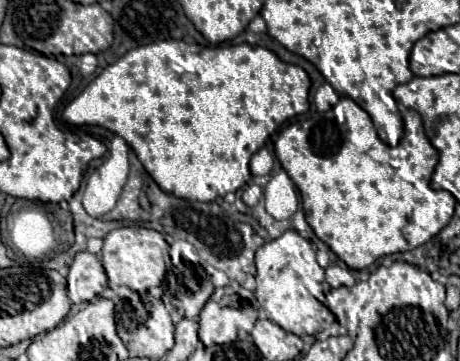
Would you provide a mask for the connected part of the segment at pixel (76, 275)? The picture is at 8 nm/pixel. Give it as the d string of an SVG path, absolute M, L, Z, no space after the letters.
M87 251L77 253L67 275L69 299L73 303L85 303L101 295L105 287L107 287L107 279L101 259Z

